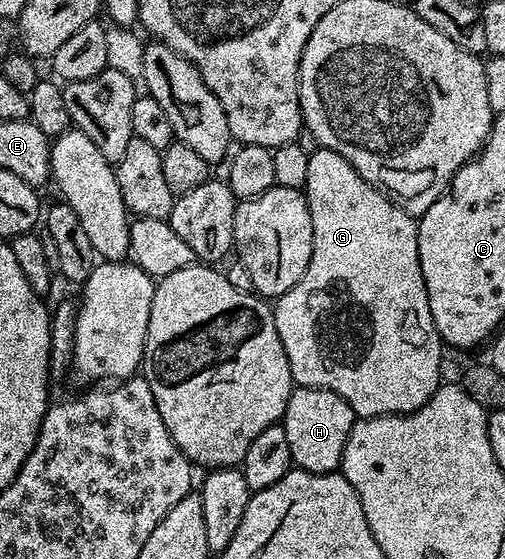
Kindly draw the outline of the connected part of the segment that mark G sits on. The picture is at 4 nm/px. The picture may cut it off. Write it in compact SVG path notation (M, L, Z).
M321 148L309 156L307 162L307 182L303 189L305 201L311 210L311 230L313 231L313 249L311 262L303 270L303 278L291 286L282 296L276 297L272 305L275 318L275 330L279 330L279 342L287 350L287 362L293 375L294 385L302 388L326 388L351 406L354 417L399 416L402 412L414 412L425 405L443 383L441 377L441 348L443 341L431 318L431 306L427 302L427 286L423 282L423 270L419 266L419 246L417 245L417 220L394 204L384 192L373 188L359 173L329 148Z

